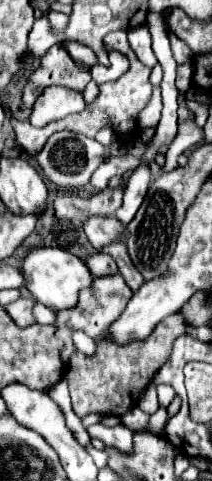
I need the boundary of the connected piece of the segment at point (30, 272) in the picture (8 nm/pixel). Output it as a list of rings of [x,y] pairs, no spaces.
[[[51,246],[29,248],[23,258],[21,274],[25,278],[25,288],[33,294],[33,298],[37,302],[51,306],[51,308],[57,308],[57,310],[65,310],[65,308],[75,306],[79,290],[87,288],[93,280],[93,276],[89,274],[89,270],[81,262],[81,258],[69,254],[63,248],[51,248]]]

